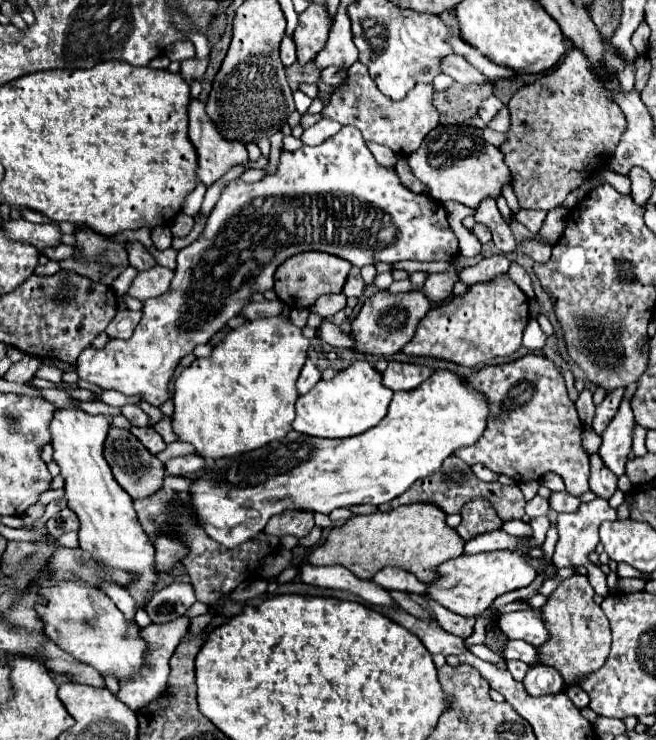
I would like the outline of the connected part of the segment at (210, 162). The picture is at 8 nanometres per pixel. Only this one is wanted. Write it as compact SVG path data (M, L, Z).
M193 99L189 105L189 141L199 155L197 177L205 187L219 181L233 165L249 161L243 143L229 143L217 131L217 125L211 125L205 105L199 99Z

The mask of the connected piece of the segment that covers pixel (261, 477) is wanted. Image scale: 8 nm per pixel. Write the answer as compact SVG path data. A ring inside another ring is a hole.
M435 371L425 383L421 383L421 387L407 393L395 393L385 419L377 427L365 431L365 435L357 435L355 439L319 439L289 431L281 441L267 443L257 451L247 451L245 455L235 455L233 459L213 461L193 477L189 487L197 523L201 523L213 541L233 549L257 537L273 515L281 515L285 511L329 515L337 507L389 503L405 493L419 477L427 477L441 469L443 459L453 455L455 449L475 443L485 431L487 417L487 399L469 389L463 377L451 371Z

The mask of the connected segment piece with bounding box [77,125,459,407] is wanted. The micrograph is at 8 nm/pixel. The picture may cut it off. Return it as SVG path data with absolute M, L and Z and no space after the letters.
M345 125L335 137L329 137L317 147L303 145L295 153L283 151L277 171L259 183L245 183L241 179L229 181L217 205L213 207L207 225L199 239L177 253L177 267L173 283L165 295L147 299L143 303L143 319L127 341L113 339L105 349L95 351L87 347L79 359L79 377L99 385L101 389L115 389L123 395L139 395L155 407L171 399L169 379L177 363L193 351L195 345L207 343L231 317L237 317L241 307L249 303L251 293L273 289L275 269L291 255L305 251L323 251L349 261L355 267L373 263L397 263L405 259L415 261L449 261L457 257L457 237L447 223L443 203L429 195L409 191L393 167L383 167L367 149L365 139L357 127Z

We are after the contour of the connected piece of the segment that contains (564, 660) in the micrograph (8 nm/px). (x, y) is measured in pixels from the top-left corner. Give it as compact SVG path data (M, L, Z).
M577 573L563 579L541 607L541 617L549 629L549 639L537 649L537 653L541 655L541 665L549 665L559 671L565 687L579 685L585 675L601 669L611 649L609 621L601 607L593 601L593 595L595 593L587 577Z

